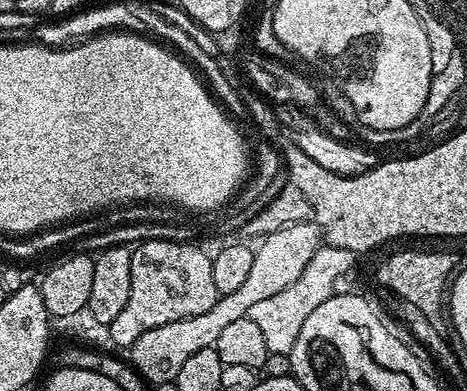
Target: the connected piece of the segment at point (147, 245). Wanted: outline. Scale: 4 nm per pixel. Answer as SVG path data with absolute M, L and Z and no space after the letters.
M149 240L131 250L133 280L129 284L129 300L109 328L117 345L129 348L149 328L201 316L201 312L213 308L219 293L217 284L213 284L212 255L194 244L191 240Z

